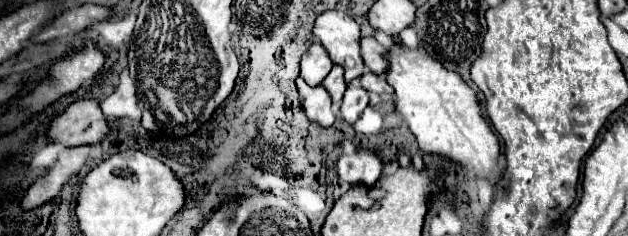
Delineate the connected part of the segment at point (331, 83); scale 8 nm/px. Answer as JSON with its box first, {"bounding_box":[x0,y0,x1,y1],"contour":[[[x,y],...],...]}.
{"bounding_box":[322,65,346,103],"contour":[[[334,65],[334,67],[332,67],[332,71],[326,75],[326,79],[322,81],[322,87],[330,93],[332,101],[334,101],[334,103],[338,103],[338,101],[342,99],[344,91],[346,91],[344,69],[342,69],[342,67],[338,67],[338,65]]]}

